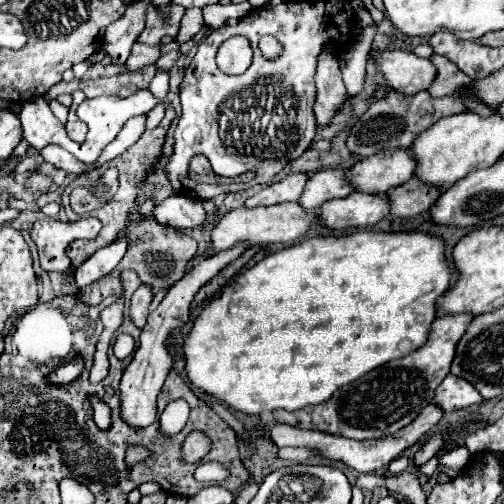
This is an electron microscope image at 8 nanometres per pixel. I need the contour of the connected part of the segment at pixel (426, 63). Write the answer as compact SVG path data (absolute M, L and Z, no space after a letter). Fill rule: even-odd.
M386 50L374 56L376 70L384 76L384 82L402 94L416 94L428 90L436 70L428 58L418 58L406 50Z

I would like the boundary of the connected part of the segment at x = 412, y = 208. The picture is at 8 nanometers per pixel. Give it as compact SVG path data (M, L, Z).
M412 178L410 182L386 192L386 198L390 202L390 216L410 218L422 214L432 206L432 202L436 202L440 194L442 190L432 188L428 184L420 184L418 178Z

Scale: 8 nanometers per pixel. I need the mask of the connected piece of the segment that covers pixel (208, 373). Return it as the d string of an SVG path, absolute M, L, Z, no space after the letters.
M360 230L348 236L326 236L326 238L308 238L300 244L294 244L290 248L278 250L266 258L262 258L252 268L246 268L244 272L236 274L224 288L220 298L210 300L202 312L196 316L194 326L184 336L184 358L186 358L186 374L192 386L202 390L208 396L214 396L216 400L228 404L230 408L248 414L248 416L260 416L264 412L272 412L278 408L284 410L300 410L310 404L322 404L326 402L338 388L358 380L362 374L396 360L400 356L408 356L418 346L426 342L428 330L432 320L436 318L434 302L440 294L444 294L450 286L450 278L454 270L444 260L444 242L440 238L422 234L422 232L380 232L380 230Z

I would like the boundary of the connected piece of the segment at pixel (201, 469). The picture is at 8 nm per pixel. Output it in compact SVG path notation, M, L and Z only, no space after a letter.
M204 462L196 468L194 478L202 484L222 484L226 478L230 478L230 470L220 462Z

